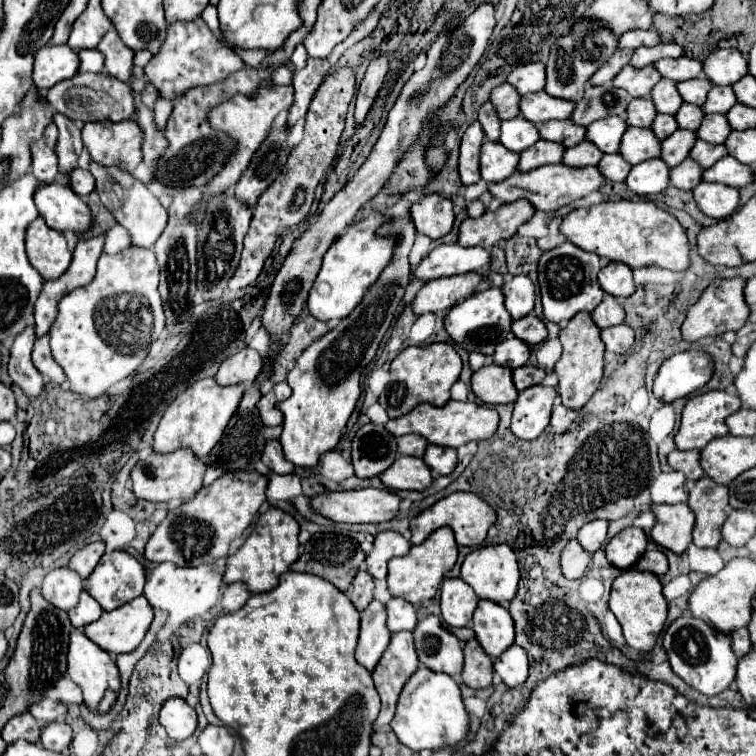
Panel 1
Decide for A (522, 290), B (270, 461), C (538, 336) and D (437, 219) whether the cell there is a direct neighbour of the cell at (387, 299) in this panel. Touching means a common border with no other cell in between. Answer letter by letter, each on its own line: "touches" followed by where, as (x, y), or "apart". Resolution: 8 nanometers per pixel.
A: apart
B: touches (284, 453)
C: apart
D: touches (413, 222)

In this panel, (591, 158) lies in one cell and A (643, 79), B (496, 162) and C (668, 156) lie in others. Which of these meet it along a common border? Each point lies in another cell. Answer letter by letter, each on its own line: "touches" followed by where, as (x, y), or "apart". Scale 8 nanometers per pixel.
A: apart
B: apart
C: apart

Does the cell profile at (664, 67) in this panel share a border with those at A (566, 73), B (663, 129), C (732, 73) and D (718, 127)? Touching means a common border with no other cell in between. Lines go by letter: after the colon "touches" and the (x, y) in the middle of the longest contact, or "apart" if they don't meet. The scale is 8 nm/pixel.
A: apart
B: apart
C: touches (702, 70)
D: apart

